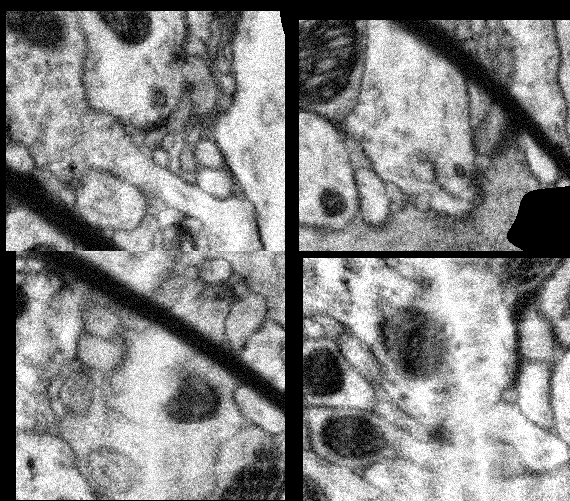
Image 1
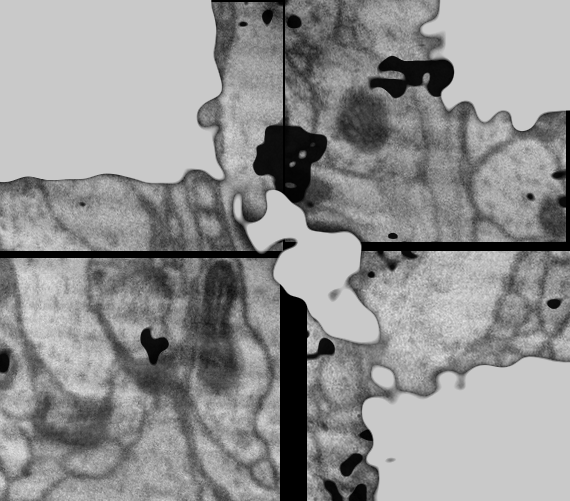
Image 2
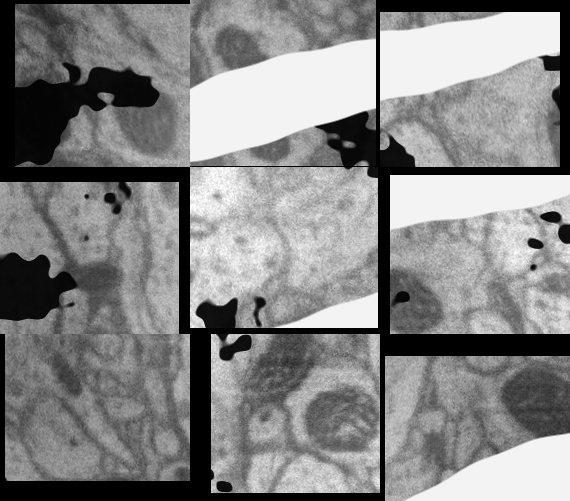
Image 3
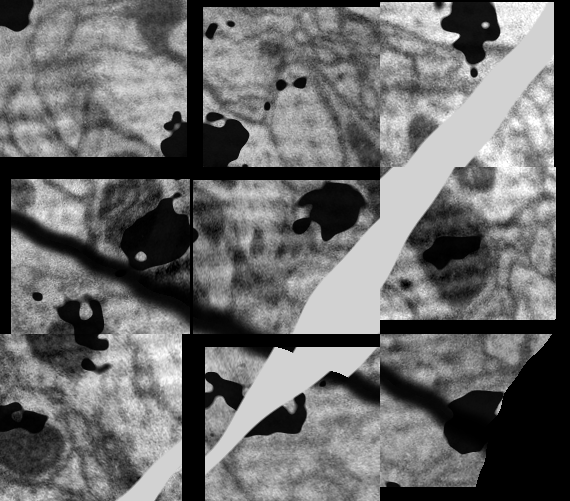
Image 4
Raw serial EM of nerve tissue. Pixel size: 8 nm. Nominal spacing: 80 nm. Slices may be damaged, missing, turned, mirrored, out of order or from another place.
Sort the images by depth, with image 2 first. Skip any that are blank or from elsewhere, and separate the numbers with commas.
2, 4, 3, 1

